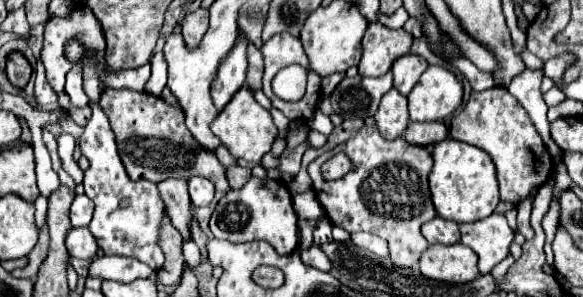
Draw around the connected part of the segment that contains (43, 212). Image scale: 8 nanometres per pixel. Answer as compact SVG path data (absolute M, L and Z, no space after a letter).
M39 196L39 198L35 200L35 220L37 220L37 226L39 226L39 228L43 226L45 216L47 216L47 198L45 198L45 196Z

